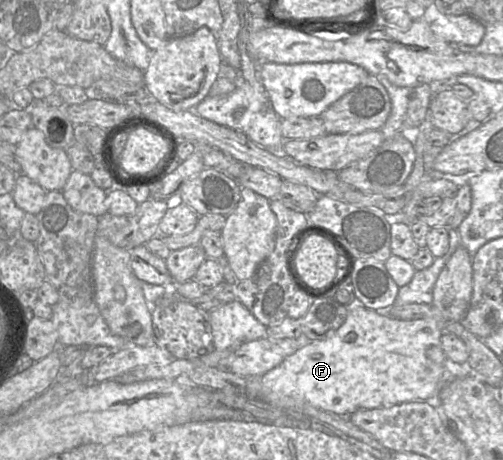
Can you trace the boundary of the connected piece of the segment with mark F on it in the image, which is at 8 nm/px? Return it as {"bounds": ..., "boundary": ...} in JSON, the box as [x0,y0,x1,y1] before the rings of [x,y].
{"bounds":[246,245,472,416],"boundary":[[[459,245],[447,255],[446,264],[433,288],[431,304],[434,307],[434,315],[429,318],[401,320],[386,313],[396,304],[400,286],[391,277],[382,261],[356,259],[348,283],[352,285],[357,300],[346,305],[348,315],[340,328],[327,338],[313,340],[264,375],[248,378],[246,391],[249,396],[258,396],[281,410],[310,405],[331,413],[348,416],[357,410],[391,407],[408,402],[434,401],[450,380],[470,372],[466,363],[451,363],[440,343],[445,327],[452,322],[461,321],[469,308],[472,297],[472,255],[462,246]]]}

